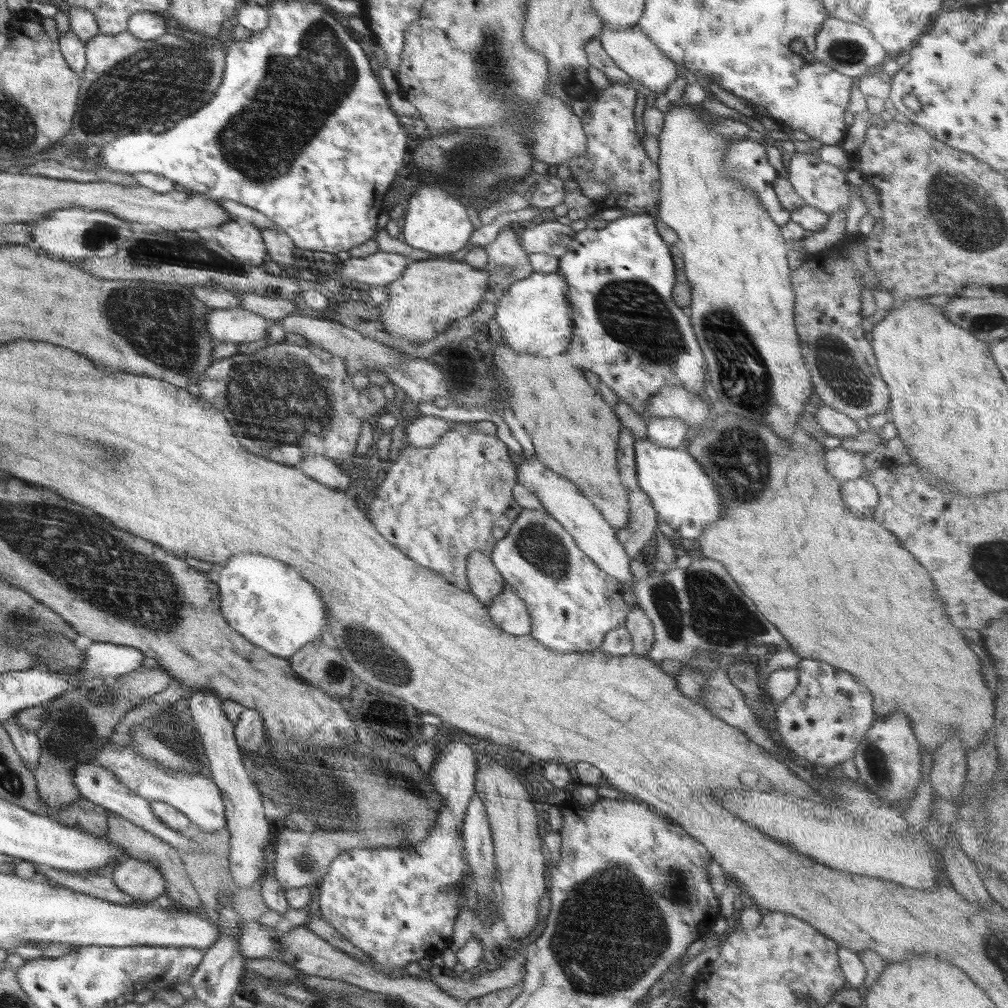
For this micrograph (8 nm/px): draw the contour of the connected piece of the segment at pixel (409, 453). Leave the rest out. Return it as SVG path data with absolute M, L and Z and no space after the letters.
M454 423L451 431L443 434L437 444L407 447L400 454L378 487L368 508L368 519L390 544L397 546L408 558L443 575L460 590L469 592L470 585L466 584L469 554L480 551L490 557L494 545L504 538L523 509L513 497L516 484L516 457L497 435L476 431L467 423Z

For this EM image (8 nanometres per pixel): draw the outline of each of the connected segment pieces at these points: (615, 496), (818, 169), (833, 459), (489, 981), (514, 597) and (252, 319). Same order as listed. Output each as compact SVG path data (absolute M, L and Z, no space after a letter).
M490 330L492 343L492 362L498 368L501 379L506 381L510 388L510 406L514 417L530 433L530 438L536 448L537 460L554 472L570 479L577 489L589 498L593 505L600 511L609 526L616 530L628 526L629 516L629 491L622 484L616 454L618 454L618 439L621 422L615 415L615 410L606 405L604 400L590 386L584 373L575 367L566 356L554 356L546 360L545 356L521 355L509 346L504 346L502 338Z
M795 153L789 162L788 179L794 191L804 199L806 205L829 215L837 210L846 212L849 207L851 191L846 174L840 167L828 164L812 153Z
M841 447L827 451L825 454L826 468L829 473L842 482L861 476L865 470L863 459L862 455Z
M516 956L504 962L501 958L499 968L486 972L476 972L466 978L450 977L445 971L440 975L430 976L446 994L457 1000L470 1001L485 994L523 985L525 956Z
M505 586L486 607L493 623L504 632L514 636L531 634L530 611L512 587Z
M240 306L212 309L205 318L207 336L213 344L221 342L252 342L268 338L269 319Z

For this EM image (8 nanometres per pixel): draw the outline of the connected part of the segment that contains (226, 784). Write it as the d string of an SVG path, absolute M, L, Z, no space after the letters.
M200 689L187 696L190 714L196 724L196 730L202 738L204 754L210 762L209 776L220 789L225 815L227 818L226 828L231 834L231 849L228 870L235 886L243 889L252 887L254 882L262 878L262 872L266 870L264 847L268 846L270 825L264 813L262 794L248 775L244 767L244 756L235 737L235 723L233 723L223 711L221 698L210 689Z

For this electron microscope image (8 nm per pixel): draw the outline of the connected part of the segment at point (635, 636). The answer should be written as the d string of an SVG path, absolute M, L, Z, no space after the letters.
M634 604L629 608L625 627L632 637L632 653L641 657L647 656L655 643L654 627L652 621L647 617L640 605Z

